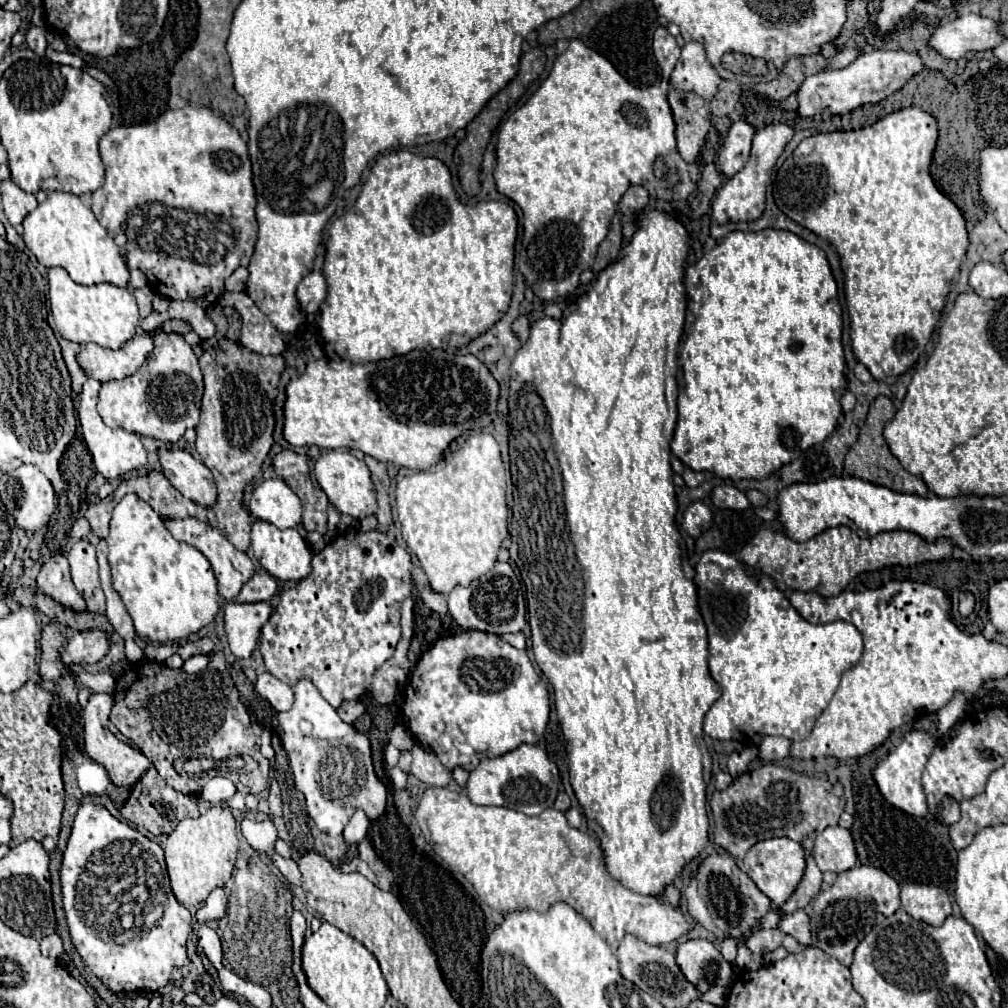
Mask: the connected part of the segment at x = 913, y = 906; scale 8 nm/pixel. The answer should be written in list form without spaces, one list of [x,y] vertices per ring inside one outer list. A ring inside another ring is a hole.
[[[905,884],[901,888],[901,910],[911,914],[915,920],[941,926],[951,914],[951,898],[939,886]]]

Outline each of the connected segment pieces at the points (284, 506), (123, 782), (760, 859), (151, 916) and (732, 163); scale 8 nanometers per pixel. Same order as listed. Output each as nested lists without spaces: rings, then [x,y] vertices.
[[[273,478],[261,482],[253,490],[249,512],[255,520],[263,520],[279,530],[287,530],[301,522],[303,508],[297,494],[281,478]]]
[[[91,694],[89,704],[83,710],[83,720],[85,720],[85,724],[83,724],[85,752],[87,752],[87,756],[91,760],[95,760],[97,764],[101,764],[107,770],[107,774],[109,774],[109,778],[111,778],[111,782],[115,786],[133,786],[135,782],[141,780],[145,770],[149,770],[151,762],[149,762],[149,758],[145,754],[141,754],[141,750],[129,746],[127,742],[117,740],[111,734],[111,730],[107,726],[107,718],[109,718],[111,706],[113,706],[113,696],[111,694]]]
[[[769,838],[763,842],[757,842],[743,860],[743,870],[749,874],[749,878],[757,884],[757,888],[771,900],[773,906],[781,906],[797,888],[797,884],[803,878],[805,872],[805,852],[799,842],[791,838]]]
[[[93,802],[79,806],[63,852],[61,886],[71,940],[91,972],[109,990],[157,992],[169,982],[175,966],[187,964],[185,942],[191,934],[191,914],[177,902],[169,886],[163,848],[113,818],[105,806]]]
[[[743,118],[737,120],[729,134],[727,140],[723,144],[723,150],[719,154],[719,170],[725,176],[733,176],[737,174],[747,158],[749,158],[749,150],[751,150],[751,138],[755,134],[755,128],[751,124],[747,124]]]

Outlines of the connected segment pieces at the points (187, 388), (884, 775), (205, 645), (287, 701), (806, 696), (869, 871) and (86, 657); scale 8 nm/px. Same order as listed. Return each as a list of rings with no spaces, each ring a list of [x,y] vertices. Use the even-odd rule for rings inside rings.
[[[157,332],[153,342],[155,348],[141,370],[123,380],[101,386],[97,410],[103,422],[111,428],[123,428],[139,436],[175,444],[187,428],[195,428],[199,422],[203,376],[197,356],[181,334]]]
[[[913,730],[909,734],[905,734],[903,742],[875,768],[873,778],[879,786],[879,792],[885,796],[885,800],[889,804],[893,804],[895,808],[913,814],[913,816],[927,816],[929,814],[929,806],[927,806],[927,798],[921,786],[921,774],[925,770],[925,764],[929,760],[929,754],[935,748],[935,740],[927,734],[927,732],[919,732]]]
[[[205,636],[205,638],[199,638],[199,640],[187,642],[185,646],[179,646],[177,652],[181,654],[183,660],[187,660],[187,658],[191,658],[191,656],[195,656],[195,654],[211,654],[213,646],[215,646],[215,644]]]
[[[263,672],[259,678],[257,678],[257,684],[255,684],[255,690],[265,698],[269,700],[269,704],[277,710],[277,712],[285,712],[291,708],[293,704],[293,688],[281,680],[277,680],[275,676],[271,676],[269,672]]]
[[[707,550],[695,566],[697,604],[709,634],[709,670],[721,686],[721,698],[705,714],[703,730],[715,740],[759,744],[765,736],[785,736],[793,742],[811,734],[819,714],[835,694],[841,674],[855,666],[863,654],[863,640],[849,622],[811,624],[787,600],[767,574],[757,574],[731,554]]]
[[[857,864],[855,868],[841,872],[835,884],[827,890],[821,890],[813,900],[811,912],[813,946],[837,958],[841,964],[851,966],[853,950],[871,932],[871,928],[877,922],[877,914],[889,918],[897,910],[899,910],[899,884],[875,866]],[[883,904],[887,904],[887,908],[881,908]]]
[[[85,630],[69,638],[63,648],[67,664],[95,664],[109,652],[109,636],[103,630]]]

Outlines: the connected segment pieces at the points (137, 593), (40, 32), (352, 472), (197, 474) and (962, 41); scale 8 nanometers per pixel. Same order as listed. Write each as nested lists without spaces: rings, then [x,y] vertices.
[[[125,494],[121,502],[113,508],[113,516],[109,522],[109,564],[113,574],[113,588],[123,598],[137,634],[145,642],[165,644],[173,640],[187,640],[191,634],[197,634],[201,628],[213,622],[215,614],[219,612],[221,596],[217,592],[217,580],[213,576],[209,560],[191,544],[179,542],[171,536],[165,528],[163,518],[137,494]]]
[[[31,26],[31,28],[29,28],[29,32],[25,34],[25,42],[27,42],[27,46],[29,46],[29,48],[31,48],[35,54],[43,56],[43,54],[45,54],[45,48],[47,48],[45,28],[39,28],[39,26]]]
[[[327,450],[315,462],[315,478],[323,492],[327,494],[329,502],[341,512],[353,518],[365,518],[377,512],[377,494],[371,480],[371,472],[363,460],[357,460],[347,450]]]
[[[179,448],[159,450],[159,460],[167,480],[185,498],[191,498],[195,504],[207,508],[215,506],[217,500],[215,478],[203,462],[195,460],[187,450],[179,450]]]
[[[963,14],[953,22],[947,22],[933,32],[929,46],[943,58],[959,60],[967,52],[987,52],[1003,42],[999,22],[983,18],[981,14]]]

